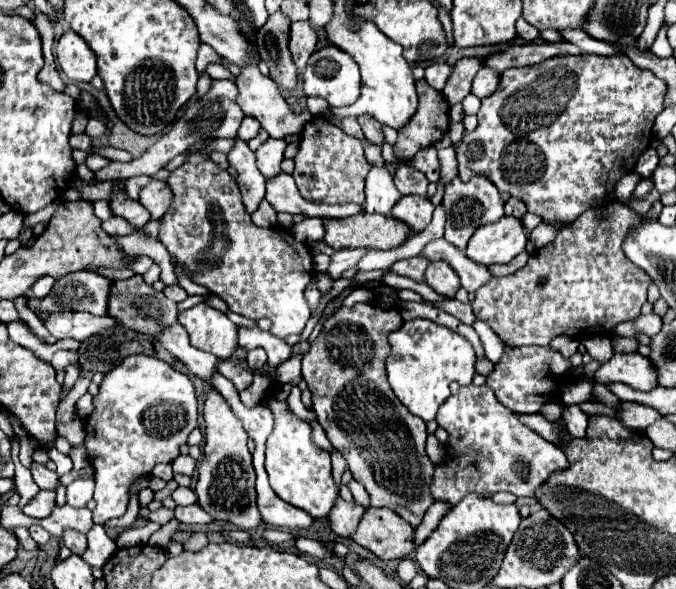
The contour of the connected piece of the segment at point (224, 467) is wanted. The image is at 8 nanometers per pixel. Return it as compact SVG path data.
M209 392L205 402L205 448L203 462L199 466L199 480L195 486L199 506L215 520L235 524L237 528L251 530L259 526L259 508L255 492L255 470L251 464L251 452L247 448L247 432L233 416L227 402L219 392Z

